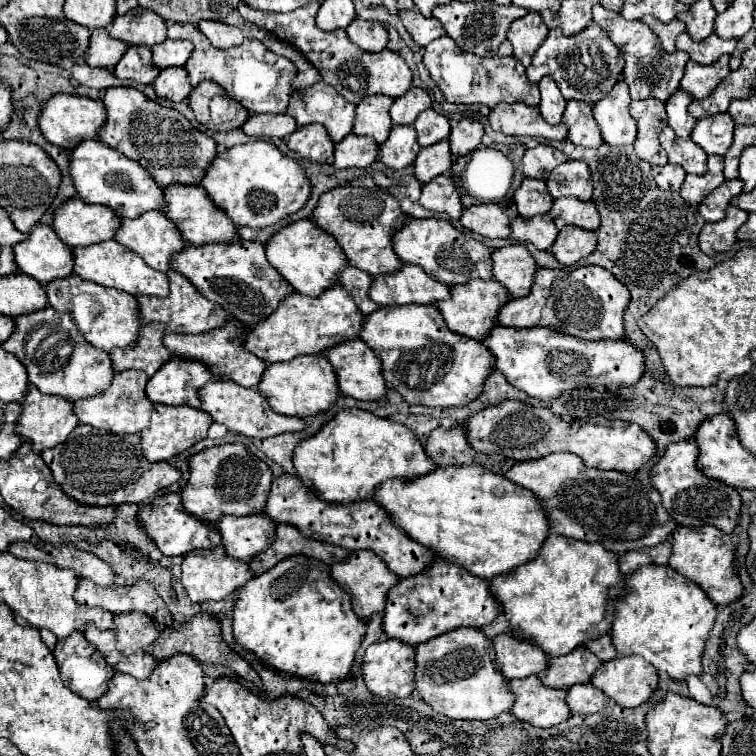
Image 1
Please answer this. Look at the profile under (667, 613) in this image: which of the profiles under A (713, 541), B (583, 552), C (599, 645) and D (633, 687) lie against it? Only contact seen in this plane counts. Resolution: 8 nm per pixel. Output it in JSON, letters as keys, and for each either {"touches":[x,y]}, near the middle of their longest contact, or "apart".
{"A":{"touches":[695,583]},"B":{"touches":[613,605]},"C":{"touches":[613,644]},"D":{"touches":[644,658]}}

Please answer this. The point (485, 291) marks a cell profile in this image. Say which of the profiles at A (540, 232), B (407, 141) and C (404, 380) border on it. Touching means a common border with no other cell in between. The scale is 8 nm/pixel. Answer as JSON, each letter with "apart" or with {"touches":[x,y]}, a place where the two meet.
{"A":"apart","B":"apart","C":{"touches":[453,331]}}

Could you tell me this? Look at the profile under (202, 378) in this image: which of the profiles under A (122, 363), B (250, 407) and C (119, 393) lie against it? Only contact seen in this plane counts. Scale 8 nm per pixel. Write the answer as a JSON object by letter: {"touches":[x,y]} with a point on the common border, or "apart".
{"A":{"touches":[160,367]},"B":{"touches":[199,390]},"C":{"touches":[146,395]}}

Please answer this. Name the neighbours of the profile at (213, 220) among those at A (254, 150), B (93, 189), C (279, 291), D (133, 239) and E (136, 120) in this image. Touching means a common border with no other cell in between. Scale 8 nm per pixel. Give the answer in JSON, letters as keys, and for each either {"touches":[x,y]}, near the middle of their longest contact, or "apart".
{"A":{"touches":[217,206]},"B":{"touches":[163,198]},"C":{"touches":[210,242]},"D":{"touches":[175,225]},"E":{"touches":[181,183]}}

